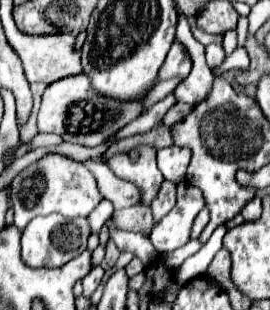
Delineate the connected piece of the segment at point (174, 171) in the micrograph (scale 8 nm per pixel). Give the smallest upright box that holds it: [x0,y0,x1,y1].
[158,146,190,182]

